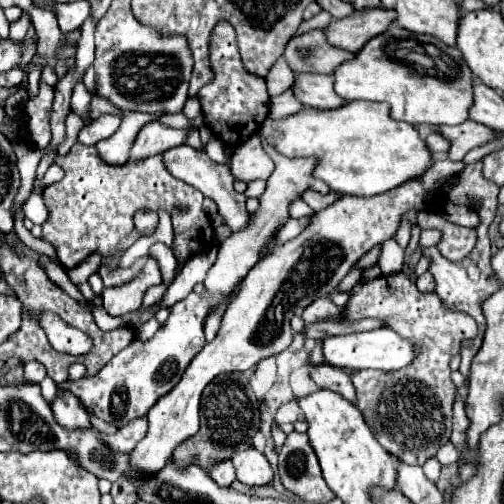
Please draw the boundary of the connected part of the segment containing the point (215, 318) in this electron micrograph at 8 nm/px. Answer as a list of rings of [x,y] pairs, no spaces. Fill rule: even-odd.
[[[222,305],[222,307],[218,309],[218,313],[212,313],[212,315],[208,317],[206,325],[204,325],[204,331],[206,331],[206,341],[208,341],[208,343],[216,337],[216,331],[218,331],[218,327],[220,327],[220,317],[222,317],[222,313],[224,313],[224,307],[226,307],[226,305]]]

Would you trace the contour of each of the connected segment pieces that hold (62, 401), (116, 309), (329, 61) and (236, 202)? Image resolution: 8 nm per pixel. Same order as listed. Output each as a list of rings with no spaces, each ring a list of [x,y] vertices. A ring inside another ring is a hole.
[[[58,391],[54,403],[52,403],[52,413],[58,425],[64,429],[88,429],[88,413],[82,409],[80,401],[76,395],[68,391]]]
[[[150,255],[146,265],[154,265],[140,271],[130,283],[126,285],[118,285],[118,287],[104,287],[102,291],[102,299],[104,299],[104,309],[114,315],[126,315],[132,311],[138,311],[144,299],[144,291],[148,291],[148,287],[152,285],[160,285],[162,283],[162,273],[158,267],[158,261]]]
[[[314,29],[300,37],[292,37],[284,57],[294,73],[324,73],[330,75],[338,65],[354,59],[356,53],[338,49],[328,43],[324,29]]]
[[[204,151],[202,153],[162,153],[162,161],[164,161],[170,175],[174,175],[176,179],[182,179],[184,183],[200,189],[202,195],[214,199],[216,205],[218,205],[218,213],[226,219],[226,225],[232,231],[246,227],[250,215],[246,213],[246,207],[244,207],[244,195],[236,193],[234,187],[232,187],[234,177],[230,175],[228,165],[218,165],[218,163],[210,161]]]

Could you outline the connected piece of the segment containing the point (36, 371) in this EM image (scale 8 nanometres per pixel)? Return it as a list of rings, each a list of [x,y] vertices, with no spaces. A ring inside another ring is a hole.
[[[28,361],[24,365],[24,383],[40,383],[46,377],[46,369],[42,369],[42,365]]]

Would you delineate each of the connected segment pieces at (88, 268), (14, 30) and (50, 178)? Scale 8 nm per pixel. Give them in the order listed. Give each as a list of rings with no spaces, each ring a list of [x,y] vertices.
[[[92,253],[88,255],[80,265],[76,265],[74,269],[68,269],[68,277],[72,283],[82,283],[82,281],[88,281],[88,277],[92,273],[96,273],[100,267],[100,253]]]
[[[24,13],[22,19],[18,19],[16,23],[10,25],[10,39],[16,41],[16,43],[22,43],[24,41],[24,35],[28,31],[28,25],[30,25],[30,15]]]
[[[56,163],[52,164],[46,171],[41,184],[41,189],[44,189],[48,185],[58,182],[64,176],[63,169]]]

